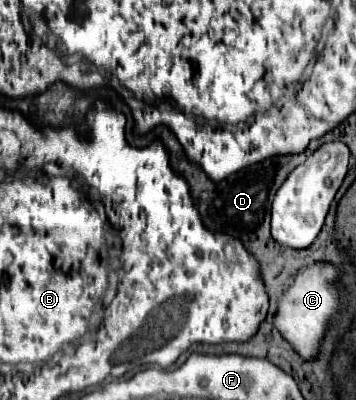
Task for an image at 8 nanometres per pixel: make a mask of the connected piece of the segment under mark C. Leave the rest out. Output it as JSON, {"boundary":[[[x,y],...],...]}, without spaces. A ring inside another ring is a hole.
{"boundary":[[[330,265],[306,267],[306,269],[300,269],[298,275],[294,277],[290,291],[280,295],[274,325],[282,333],[282,337],[286,337],[292,343],[292,347],[300,353],[302,359],[310,359],[316,353],[318,341],[324,335],[324,327],[328,319],[340,307],[340,299],[338,299],[340,293],[338,293],[338,287],[334,285],[336,277],[338,273]]]}

